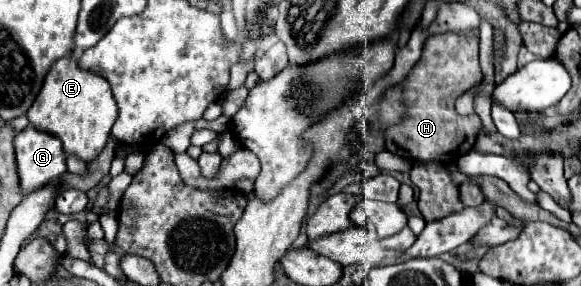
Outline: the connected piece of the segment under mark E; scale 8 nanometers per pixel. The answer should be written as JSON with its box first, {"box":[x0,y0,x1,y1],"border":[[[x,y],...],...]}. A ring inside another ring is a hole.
{"box":[27,54,117,162],"border":[[[73,54],[51,64],[37,100],[27,112],[27,118],[37,130],[61,138],[63,150],[67,154],[77,154],[81,160],[89,162],[95,160],[107,144],[111,126],[117,120],[117,104],[113,100],[109,82],[95,72],[83,70],[77,64],[77,56]]]}

